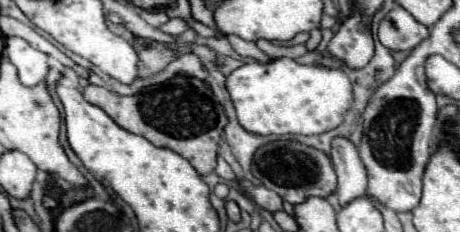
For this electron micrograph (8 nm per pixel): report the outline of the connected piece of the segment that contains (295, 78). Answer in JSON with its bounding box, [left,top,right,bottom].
[226,59,352,135]

